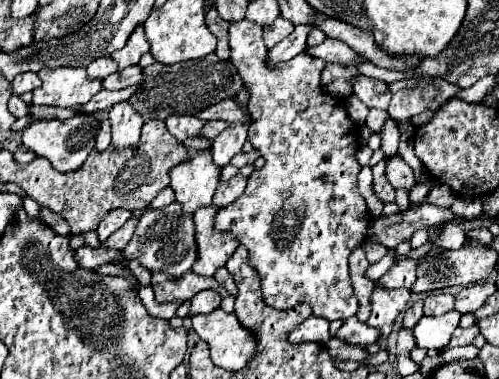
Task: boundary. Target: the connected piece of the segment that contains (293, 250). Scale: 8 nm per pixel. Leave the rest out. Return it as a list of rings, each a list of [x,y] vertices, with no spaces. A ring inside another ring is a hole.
[[[242,20],[242,22],[230,22],[230,48],[232,48],[232,64],[238,68],[238,74],[242,76],[244,84],[250,88],[250,104],[248,104],[248,110],[250,110],[250,116],[254,118],[254,126],[250,126],[250,134],[248,134],[248,140],[252,142],[252,146],[256,150],[262,152],[262,156],[266,158],[266,164],[264,168],[256,170],[250,178],[248,178],[248,186],[246,190],[242,192],[242,196],[228,204],[226,208],[220,210],[220,214],[216,214],[216,228],[218,230],[232,230],[234,236],[238,238],[238,242],[242,246],[248,248],[250,252],[250,264],[258,270],[260,278],[262,278],[262,294],[266,298],[266,304],[274,306],[274,308],[280,308],[280,310],[286,310],[286,308],[292,308],[300,302],[306,302],[312,306],[314,314],[320,316],[320,318],[326,318],[326,320],[348,320],[350,316],[356,316],[358,312],[358,300],[354,296],[354,290],[352,290],[352,282],[350,282],[350,272],[348,272],[348,256],[354,248],[358,248],[358,242],[364,242],[366,238],[366,230],[370,226],[370,214],[368,214],[368,208],[364,206],[364,198],[360,196],[358,192],[358,172],[360,172],[360,164],[356,160],[356,152],[360,148],[360,126],[356,122],[350,120],[348,112],[346,112],[346,102],[342,98],[334,98],[330,94],[326,94],[322,90],[322,80],[320,80],[320,74],[326,66],[324,60],[320,58],[312,58],[312,56],[304,56],[304,52],[296,58],[292,58],[290,62],[282,62],[282,66],[276,66],[276,68],[268,68],[266,66],[266,54],[268,54],[268,48],[264,46],[262,42],[262,26],[256,24],[256,22],[250,22],[250,20]]]

